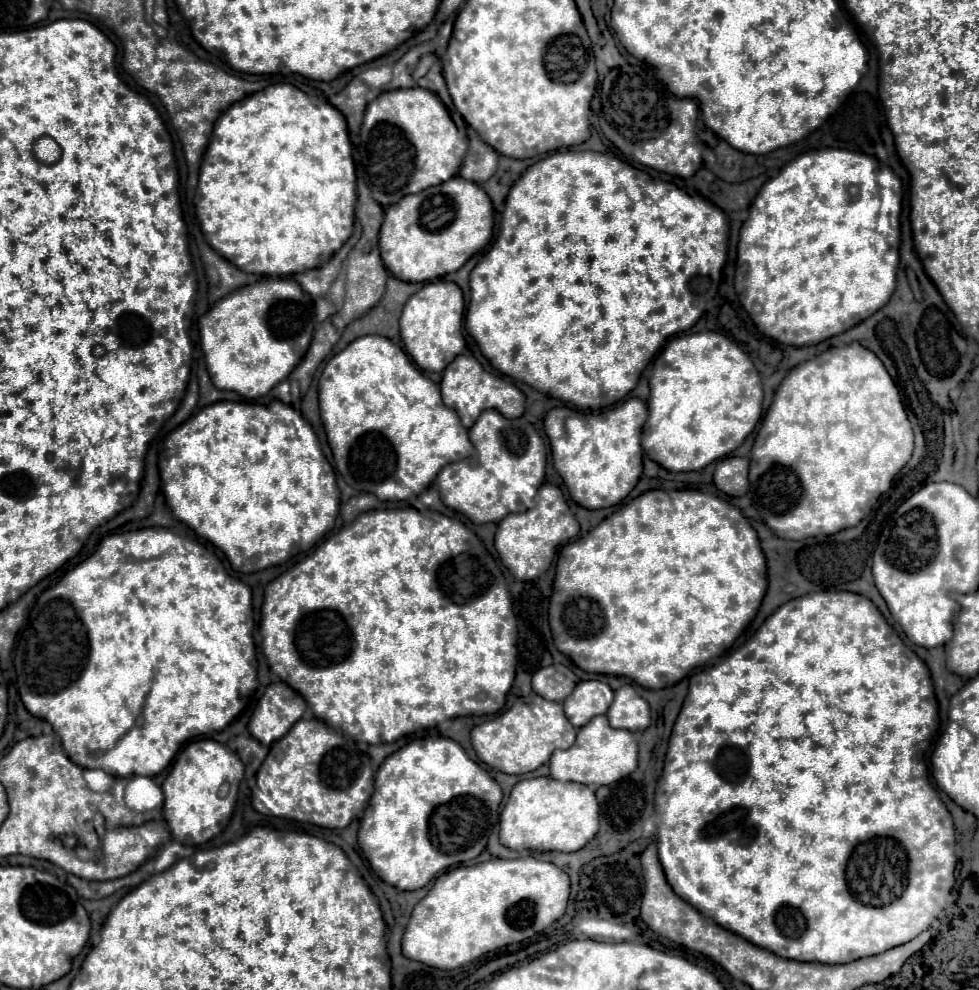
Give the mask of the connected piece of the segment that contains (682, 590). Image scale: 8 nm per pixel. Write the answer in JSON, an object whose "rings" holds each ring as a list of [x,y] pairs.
{"rings":[[[649,490],[613,512],[605,518],[597,528],[593,528],[587,536],[569,542],[557,560],[557,574],[553,582],[553,596],[549,602],[549,626],[553,632],[555,646],[561,654],[569,656],[575,666],[579,666],[587,674],[611,674],[611,676],[625,676],[645,688],[667,688],[681,682],[693,668],[709,662],[715,656],[721,656],[725,650],[733,646],[739,634],[753,622],[761,600],[767,590],[767,566],[765,556],[759,546],[757,532],[751,528],[747,518],[741,514],[739,508],[729,504],[727,500],[705,494],[699,490]]]}

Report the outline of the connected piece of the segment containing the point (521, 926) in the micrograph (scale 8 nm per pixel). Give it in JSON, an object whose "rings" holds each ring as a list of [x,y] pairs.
{"rings":[[[533,856],[519,860],[491,858],[475,866],[454,866],[435,880],[429,894],[413,908],[403,934],[403,954],[411,960],[441,970],[465,966],[485,954],[501,950],[507,944],[517,944],[543,932],[565,912],[569,892],[569,876],[555,864],[535,860]]]}

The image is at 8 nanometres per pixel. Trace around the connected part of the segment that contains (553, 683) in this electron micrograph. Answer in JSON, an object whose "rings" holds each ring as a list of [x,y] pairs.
{"rings":[[[553,664],[533,674],[533,690],[545,700],[553,702],[563,702],[569,692],[573,692],[575,684],[577,676],[563,664]]]}

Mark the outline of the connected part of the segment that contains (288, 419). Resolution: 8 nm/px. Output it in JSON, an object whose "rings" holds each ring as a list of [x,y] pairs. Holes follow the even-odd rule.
{"rings":[[[275,400],[267,406],[253,404],[253,402],[215,402],[211,406],[201,408],[187,422],[183,422],[177,430],[173,430],[167,436],[163,450],[159,454],[159,474],[161,474],[161,482],[163,482],[165,502],[171,508],[173,516],[177,520],[185,522],[189,528],[193,528],[201,538],[215,544],[229,558],[233,570],[239,570],[239,572],[241,572],[241,568],[245,568],[245,564],[249,564],[249,568],[257,568],[257,570],[277,566],[277,564],[287,562],[291,556],[313,548],[325,536],[325,532],[333,528],[337,512],[339,512],[339,488],[335,482],[335,472],[333,472],[331,464],[325,460],[311,424],[303,418],[301,412],[297,412],[295,408],[291,408],[279,400]],[[253,558],[257,558],[257,564],[251,562]]]}

